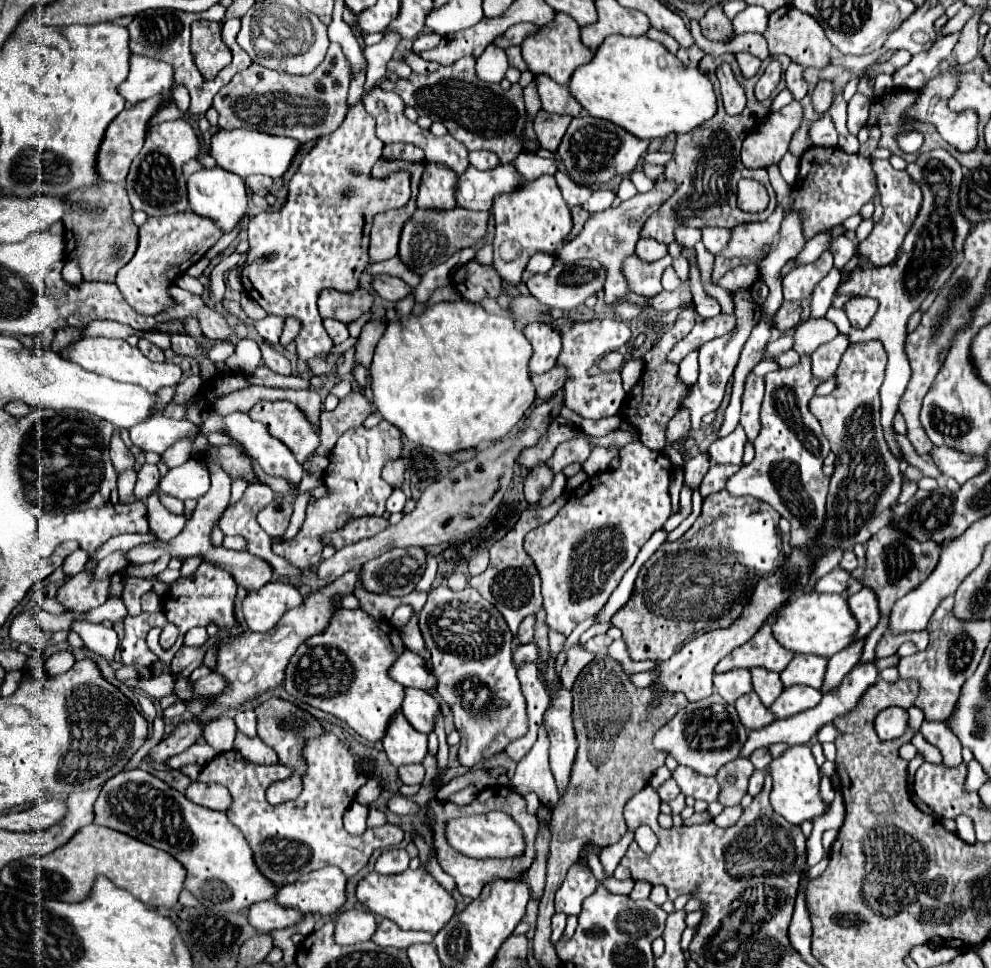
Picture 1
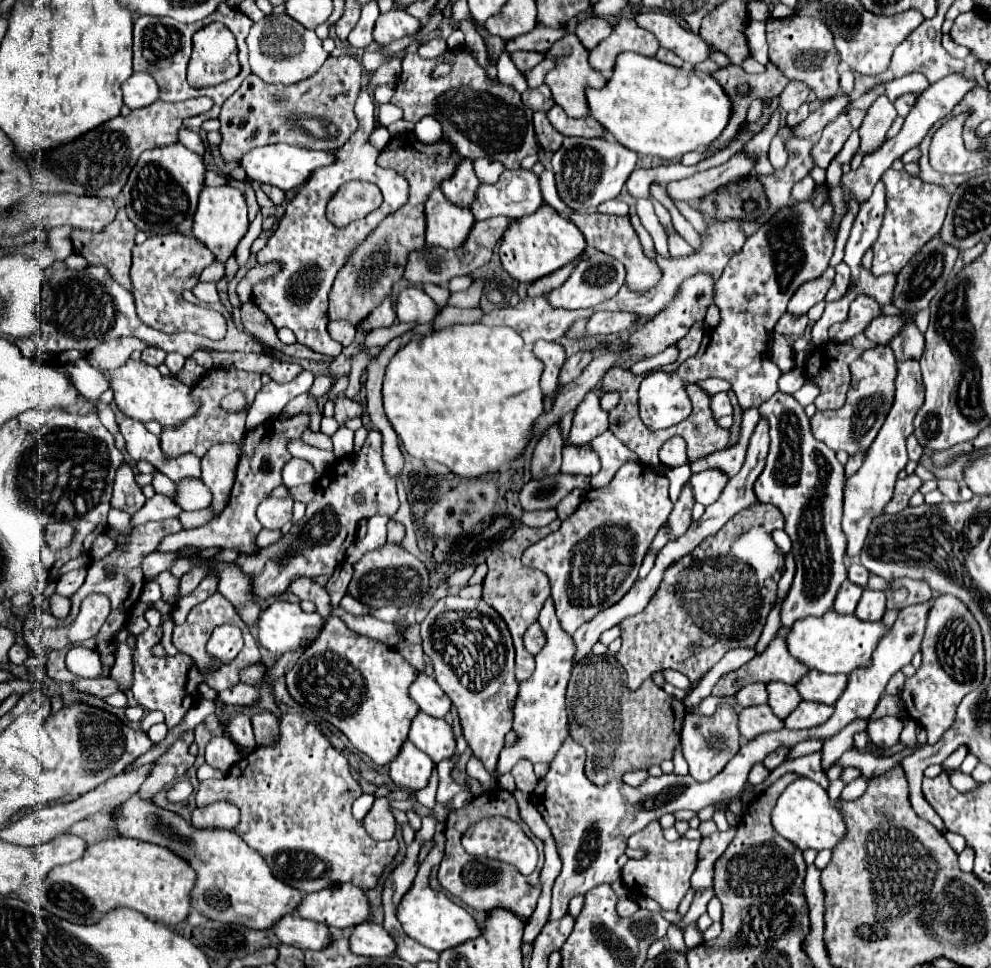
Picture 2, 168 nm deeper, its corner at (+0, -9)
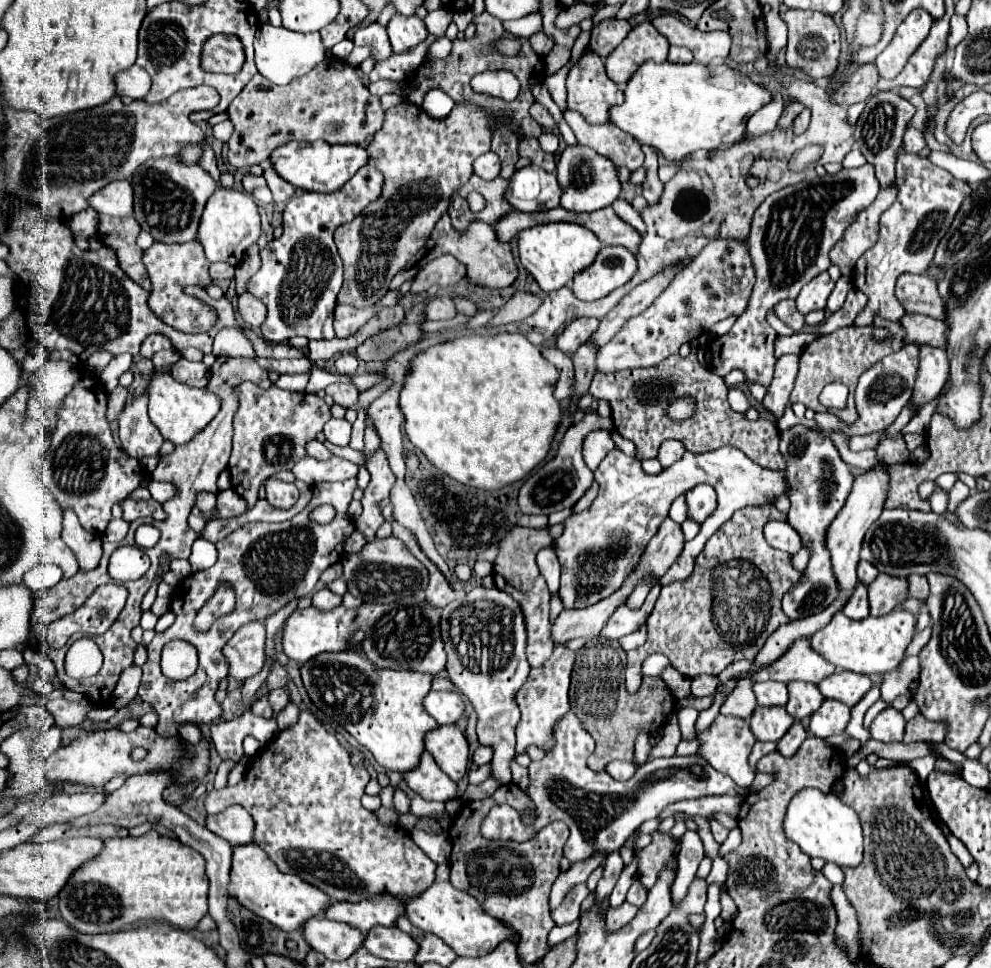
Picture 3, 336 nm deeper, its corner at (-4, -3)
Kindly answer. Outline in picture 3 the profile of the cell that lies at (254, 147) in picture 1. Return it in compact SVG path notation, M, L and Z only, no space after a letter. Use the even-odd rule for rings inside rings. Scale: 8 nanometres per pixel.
M291 141L277 147L271 155L271 161L275 171L291 185L305 191L331 193L341 189L367 163L367 149L361 145L327 145L325 141Z

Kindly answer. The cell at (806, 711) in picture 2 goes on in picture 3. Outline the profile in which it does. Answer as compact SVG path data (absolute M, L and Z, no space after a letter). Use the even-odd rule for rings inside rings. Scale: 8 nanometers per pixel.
M827 699L819 711L811 715L811 733L817 737L831 737L831 735L841 735L845 733L845 727L851 721L851 707Z

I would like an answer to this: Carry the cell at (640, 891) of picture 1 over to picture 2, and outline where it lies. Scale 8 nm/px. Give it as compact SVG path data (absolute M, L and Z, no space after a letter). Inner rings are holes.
M627 897L619 899L619 903L617 903L617 911L619 911L619 915L621 915L621 917L631 917L637 909L639 909L639 905L637 905L635 901L627 899Z

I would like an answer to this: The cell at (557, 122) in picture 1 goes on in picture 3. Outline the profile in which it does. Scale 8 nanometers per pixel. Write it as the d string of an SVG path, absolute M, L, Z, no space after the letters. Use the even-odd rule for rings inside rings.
M533 103L533 105L531 105L531 117L533 117L543 129L547 129L547 131L555 131L555 129L557 129L557 123L553 121L551 113L549 113L541 103Z

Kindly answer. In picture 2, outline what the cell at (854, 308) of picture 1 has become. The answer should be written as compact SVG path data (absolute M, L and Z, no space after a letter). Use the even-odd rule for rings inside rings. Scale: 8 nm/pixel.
M879 315L879 319L873 319L863 331L867 339L871 339L877 345L887 345L899 331L903 329L903 319L901 317L891 317L891 315Z

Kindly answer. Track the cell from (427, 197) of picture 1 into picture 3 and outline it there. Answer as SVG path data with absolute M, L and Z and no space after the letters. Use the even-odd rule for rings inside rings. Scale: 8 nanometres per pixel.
M443 215L443 217L439 219L439 223L435 225L435 229L433 229L433 233L431 233L431 237L429 237L429 241L427 241L427 245L423 247L421 253L425 255L427 261L411 261L411 263L409 263L409 269L411 269L413 273L417 273L425 263L429 263L429 261L435 259L435 257L453 255L455 259L459 259L459 261L465 265L465 269L467 269L467 273L465 273L467 281L469 281L471 285L477 285L477 287L505 289L505 287L509 287L509 285L517 279L517 275L519 275L517 265L515 265L515 261L513 261L511 245L509 245L509 243L501 243L501 241L497 239L495 229L493 229L491 225L479 223L479 221L471 223L469 229L467 229L467 233L459 233L459 231L455 231L455 229L451 227L449 215Z

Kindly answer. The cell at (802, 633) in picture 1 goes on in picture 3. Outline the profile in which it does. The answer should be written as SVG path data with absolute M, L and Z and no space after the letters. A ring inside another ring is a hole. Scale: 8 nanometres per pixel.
M895 609L883 617L867 617L861 621L853 621L845 617L841 611L831 619L831 623L811 637L813 649L823 655L829 663L833 663L839 671L853 671L861 675L885 675L901 665L905 657L905 649L915 635L917 619L913 613Z

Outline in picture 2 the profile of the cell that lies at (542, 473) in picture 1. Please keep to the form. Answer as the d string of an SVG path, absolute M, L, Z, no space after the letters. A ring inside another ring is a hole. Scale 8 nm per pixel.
M553 425L535 445L531 459L531 477L543 479L545 475L555 475L561 469L561 449L563 449L563 437L557 425Z

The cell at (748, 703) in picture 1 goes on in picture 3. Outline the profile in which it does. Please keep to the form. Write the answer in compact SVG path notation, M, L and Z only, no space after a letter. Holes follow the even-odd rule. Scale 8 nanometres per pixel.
M757 707L749 725L759 741L779 741L793 725L793 717L783 707Z

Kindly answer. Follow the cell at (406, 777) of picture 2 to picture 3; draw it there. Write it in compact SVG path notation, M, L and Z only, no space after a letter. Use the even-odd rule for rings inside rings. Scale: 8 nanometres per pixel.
M425 751L417 769L405 773L407 785L427 801L447 803L457 797L457 783L451 781L435 763L435 759Z

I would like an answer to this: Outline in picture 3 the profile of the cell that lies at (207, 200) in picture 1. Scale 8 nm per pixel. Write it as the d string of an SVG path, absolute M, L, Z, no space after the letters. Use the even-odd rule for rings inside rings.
M217 187L217 191L207 201L207 207L203 211L201 225L199 225L199 237L197 237L205 249L207 259L211 263L225 261L235 267L241 263L245 251L257 243L259 235L261 235L259 209L255 205L251 193Z

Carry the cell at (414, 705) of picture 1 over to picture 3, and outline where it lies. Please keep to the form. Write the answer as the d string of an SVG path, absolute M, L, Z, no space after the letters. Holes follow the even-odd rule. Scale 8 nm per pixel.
M441 725L439 729L429 731L425 749L453 781L459 781L467 773L469 745L457 725Z

